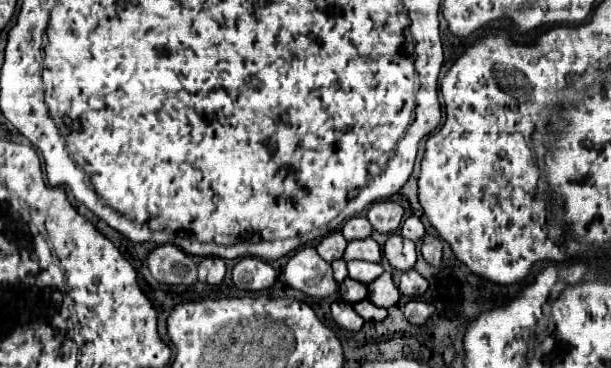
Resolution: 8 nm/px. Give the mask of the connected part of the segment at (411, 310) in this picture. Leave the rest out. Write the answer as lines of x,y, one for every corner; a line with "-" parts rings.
409,300
409,302
405,304
403,312
405,312
405,318
407,318
411,324
423,326
423,324
433,316
435,308
433,308
433,304
427,304
427,302
423,302
423,300

